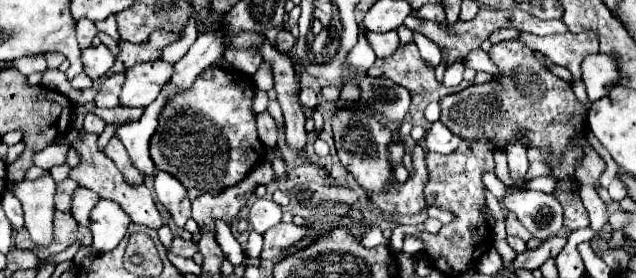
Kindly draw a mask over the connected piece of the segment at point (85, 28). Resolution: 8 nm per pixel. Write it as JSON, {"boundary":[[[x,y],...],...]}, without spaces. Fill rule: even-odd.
{"boundary":[[[79,19],[79,23],[77,23],[77,41],[79,41],[79,47],[87,49],[95,35],[97,35],[95,23],[91,23],[89,19]]]}

